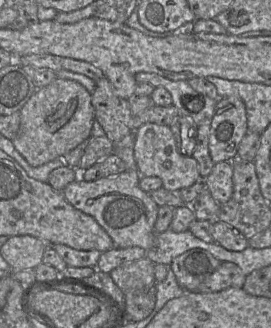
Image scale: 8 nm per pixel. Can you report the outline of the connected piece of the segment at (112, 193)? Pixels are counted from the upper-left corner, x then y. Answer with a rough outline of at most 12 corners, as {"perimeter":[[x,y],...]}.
{"perimeter":[[138,170],[68,184],[114,247],[155,245],[159,206]]}

